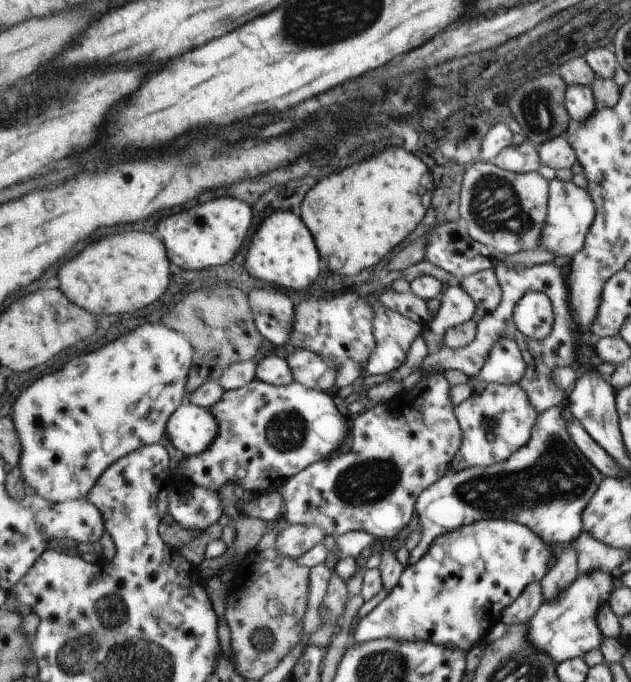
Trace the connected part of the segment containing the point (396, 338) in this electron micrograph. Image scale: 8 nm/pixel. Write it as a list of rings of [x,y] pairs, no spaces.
[[[376,297],[371,301],[373,310],[372,332],[376,345],[369,354],[364,375],[387,374],[397,370],[404,361],[411,342],[419,336],[421,323],[413,322],[398,312],[387,310]]]

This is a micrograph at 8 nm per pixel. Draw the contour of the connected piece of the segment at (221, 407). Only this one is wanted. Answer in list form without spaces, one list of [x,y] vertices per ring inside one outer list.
[[[256,378],[247,386],[226,391],[223,398],[215,406],[211,406],[210,410],[219,424],[217,438],[203,454],[183,456],[177,468],[176,478],[178,483],[192,481],[213,492],[218,492],[221,486],[228,484],[241,486],[245,492],[259,495],[280,491],[287,479],[305,470],[305,467],[312,465],[315,460],[323,460],[333,450],[337,450],[347,434],[345,418],[337,412],[331,398],[326,393],[323,394],[323,391],[295,381],[287,386],[275,386]]]

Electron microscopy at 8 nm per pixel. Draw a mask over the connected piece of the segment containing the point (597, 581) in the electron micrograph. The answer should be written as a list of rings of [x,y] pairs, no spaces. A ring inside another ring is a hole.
[[[593,570],[578,574],[553,602],[543,601],[539,610],[529,619],[525,628],[527,642],[556,663],[583,657],[591,648],[598,648],[603,641],[603,635],[596,621],[597,610],[601,602],[608,602],[609,592],[611,576],[607,572]]]

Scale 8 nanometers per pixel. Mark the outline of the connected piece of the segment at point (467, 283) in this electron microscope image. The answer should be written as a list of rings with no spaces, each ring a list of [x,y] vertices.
[[[485,269],[461,278],[457,283],[485,313],[495,310],[501,298],[501,289],[493,269]]]

